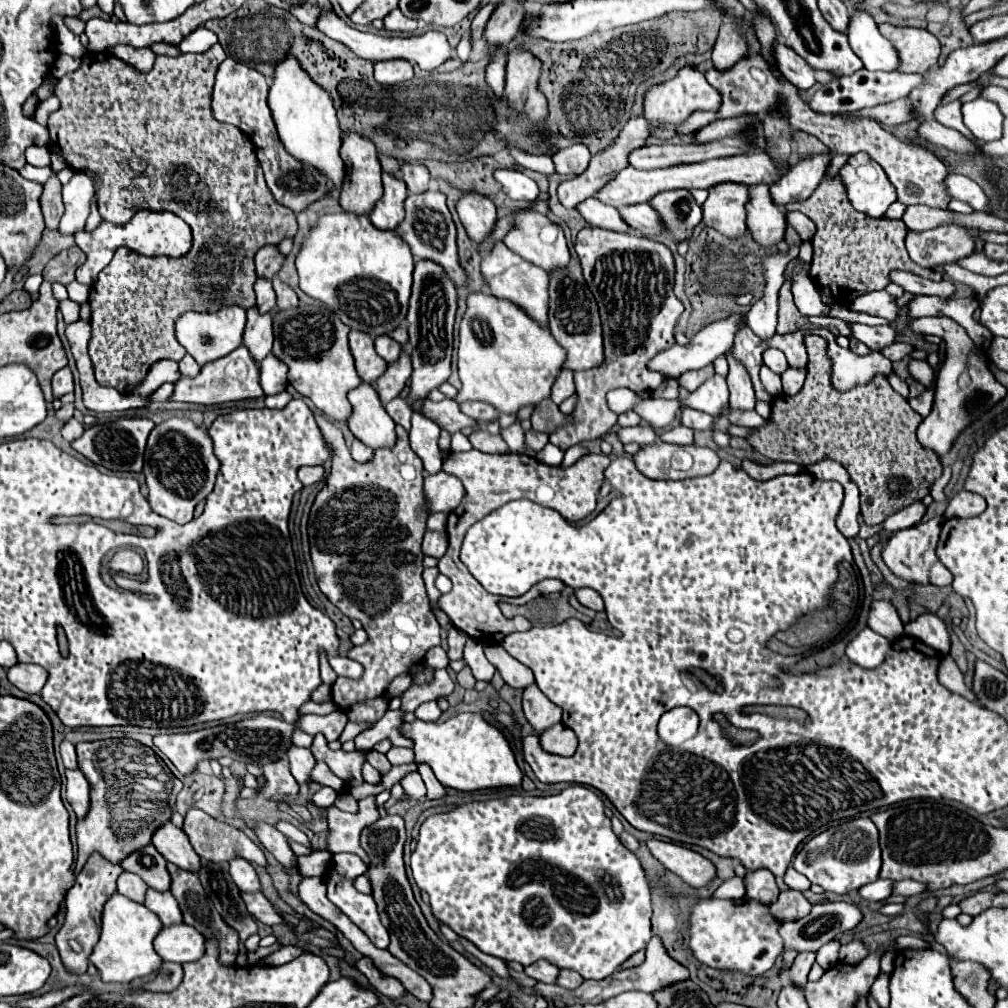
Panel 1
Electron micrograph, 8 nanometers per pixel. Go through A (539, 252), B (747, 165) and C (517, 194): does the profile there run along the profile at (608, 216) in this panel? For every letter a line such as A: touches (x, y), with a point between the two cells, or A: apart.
A: apart
B: touches (606, 203)
C: apart

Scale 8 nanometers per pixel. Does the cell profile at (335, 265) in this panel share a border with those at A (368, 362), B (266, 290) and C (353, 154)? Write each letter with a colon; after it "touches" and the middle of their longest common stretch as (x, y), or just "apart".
A: touches (363, 332)
B: apart
C: touches (353, 213)

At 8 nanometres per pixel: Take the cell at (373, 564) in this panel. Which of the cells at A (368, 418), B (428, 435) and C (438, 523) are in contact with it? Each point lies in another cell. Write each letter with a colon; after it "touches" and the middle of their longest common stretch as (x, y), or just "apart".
A: touches (395, 441)
B: touches (416, 454)
C: touches (426, 521)

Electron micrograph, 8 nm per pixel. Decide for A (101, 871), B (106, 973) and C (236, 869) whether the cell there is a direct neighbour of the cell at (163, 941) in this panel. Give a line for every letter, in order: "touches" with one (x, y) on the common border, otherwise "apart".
A: apart
B: touches (154, 948)
C: apart

